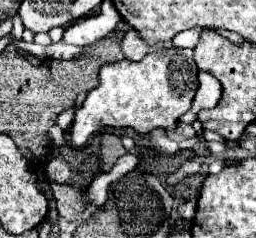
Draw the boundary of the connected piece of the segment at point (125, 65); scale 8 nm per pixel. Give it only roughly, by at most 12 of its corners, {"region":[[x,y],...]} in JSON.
{"region":[[192,48],[100,68],[72,146],[104,126],[174,128],[198,90]]}

